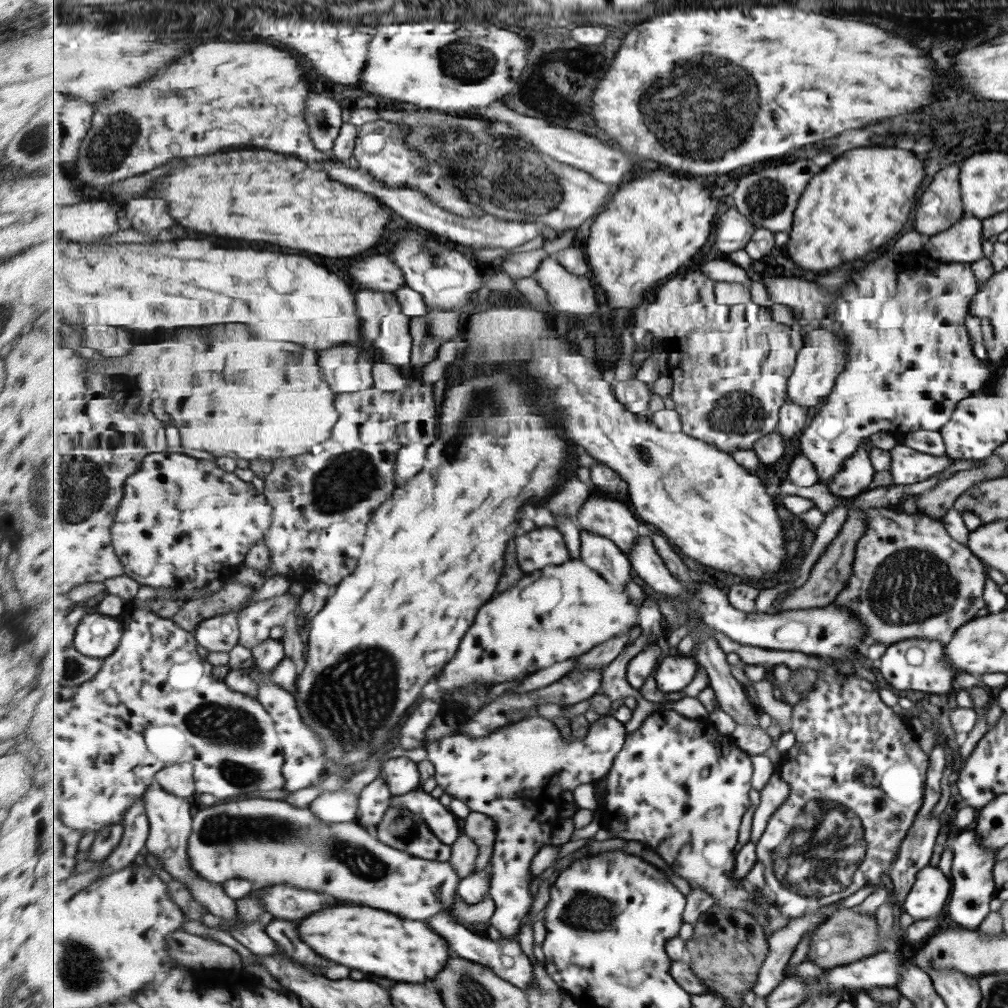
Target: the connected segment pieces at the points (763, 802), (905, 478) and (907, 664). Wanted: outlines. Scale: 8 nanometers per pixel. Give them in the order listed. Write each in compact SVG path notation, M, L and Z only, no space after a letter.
M779 773L774 774L764 792L761 793L760 804L755 809L749 839L751 842L755 842L755 844L759 842L767 828L767 824L769 824L771 815L777 811L781 804L787 801L791 794L792 787L790 784L784 782Z
M903 444L891 448L889 456L891 456L891 463L888 471L895 485L927 480L935 472L943 471L953 461L947 454L929 456L929 454L915 452Z
M910 638L886 645L883 655L879 658L877 668L880 684L895 690L916 690L930 694L947 693L953 689L953 668L947 668L947 658L941 658L939 642L922 638Z

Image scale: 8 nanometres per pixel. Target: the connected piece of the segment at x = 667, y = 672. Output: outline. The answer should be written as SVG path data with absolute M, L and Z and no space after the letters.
M679 655L678 657L664 656L655 671L657 689L663 693L681 692L687 688L698 671L695 656Z

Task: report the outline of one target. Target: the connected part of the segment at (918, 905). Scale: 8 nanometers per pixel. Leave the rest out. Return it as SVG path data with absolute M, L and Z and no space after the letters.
M929 865L917 871L915 880L905 895L901 911L914 921L939 918L950 893L950 881L937 867Z

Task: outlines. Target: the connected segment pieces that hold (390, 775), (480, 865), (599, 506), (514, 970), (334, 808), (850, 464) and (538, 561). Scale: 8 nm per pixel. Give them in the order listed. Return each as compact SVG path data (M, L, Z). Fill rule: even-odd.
M406 757L393 758L381 764L381 776L387 783L390 792L395 795L405 795L422 789L422 773L418 762Z
M470 811L468 816L461 822L461 825L464 834L471 836L480 847L480 856L475 862L473 873L490 868L497 840L497 831L499 831L497 822L489 815Z
M613 494L609 498L591 496L580 510L576 518L579 528L613 540L629 556L643 528L627 500L615 500Z
M443 910L442 913L435 914L428 920L430 925L449 941L451 950L455 950L456 954L467 958L467 960L487 966L487 968L494 970L495 974L514 983L515 986L519 986L525 992L529 991L529 988L533 988L535 965L533 965L533 959L523 952L518 933L515 937L502 937L499 941L491 940L487 936L477 935L477 933L471 932L471 929L465 928L465 925L462 926L461 923L453 921L451 914L451 910Z
M323 792L309 807L321 822L353 822L357 823L359 812L359 796L355 792Z
M867 439L861 441L855 452L847 460L843 460L841 470L835 472L831 484L827 486L830 494L849 499L868 490L875 472L868 459L868 452L865 451L867 442Z
M545 526L531 530L525 536L517 536L519 564L525 572L535 572L549 564L563 564L571 561L571 551L557 528Z

